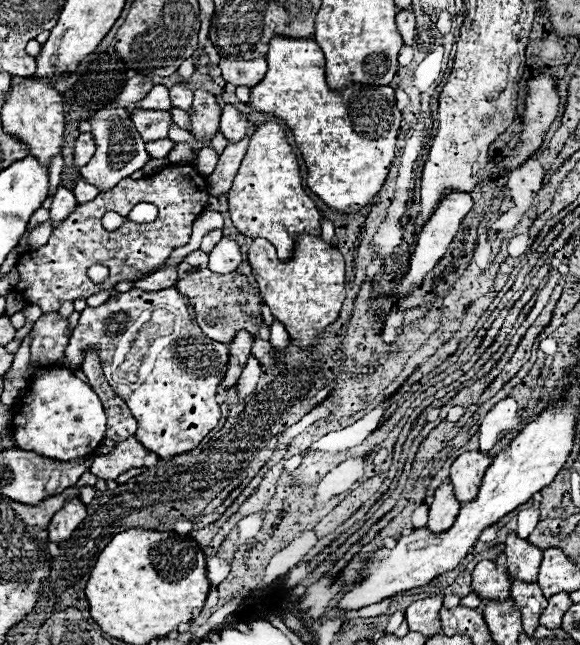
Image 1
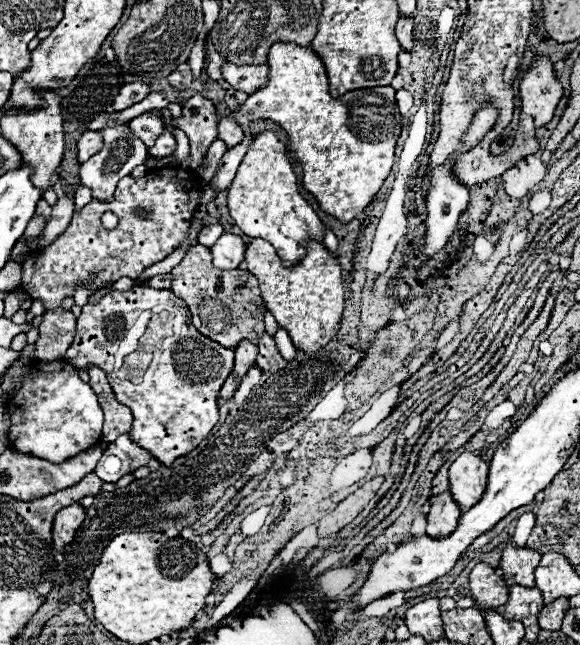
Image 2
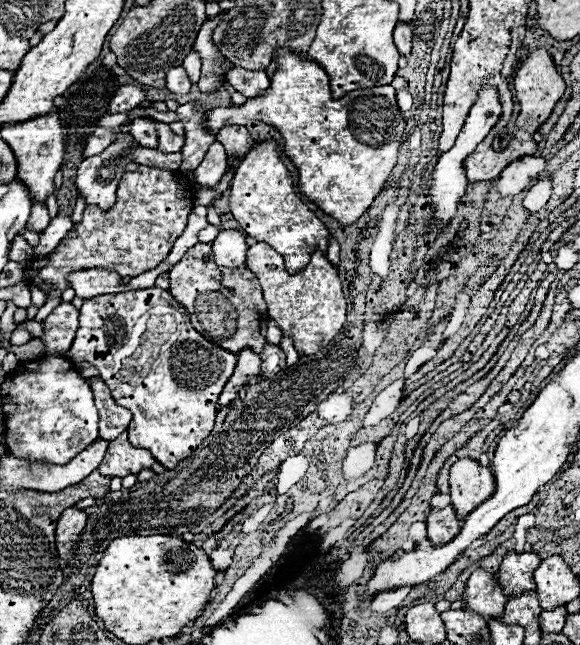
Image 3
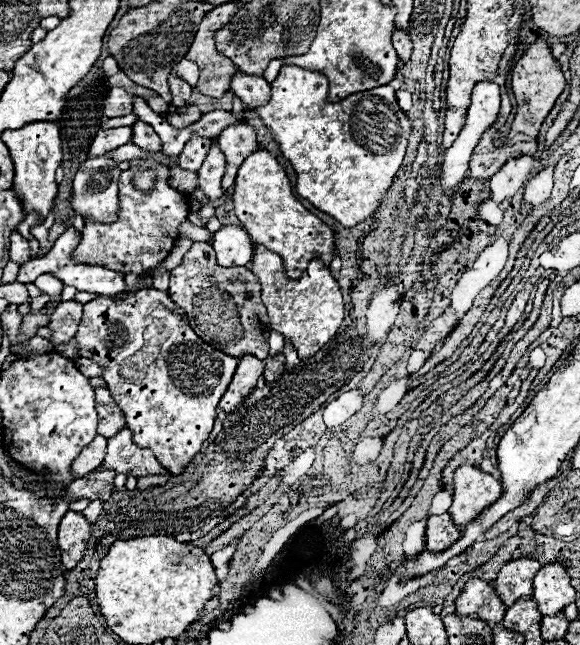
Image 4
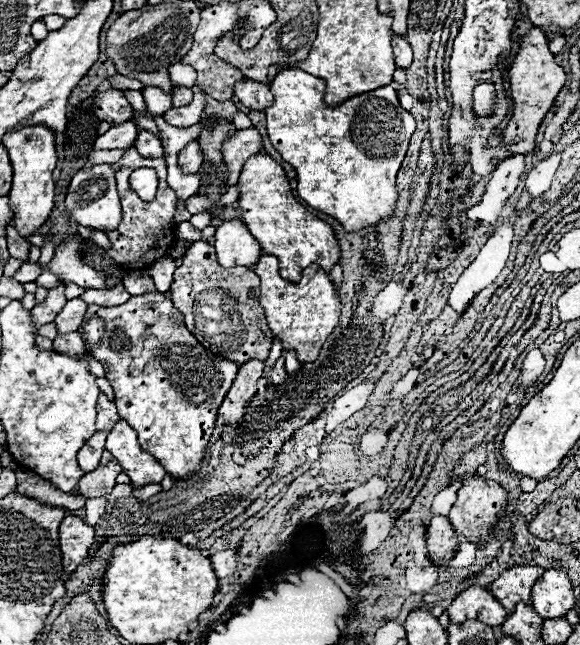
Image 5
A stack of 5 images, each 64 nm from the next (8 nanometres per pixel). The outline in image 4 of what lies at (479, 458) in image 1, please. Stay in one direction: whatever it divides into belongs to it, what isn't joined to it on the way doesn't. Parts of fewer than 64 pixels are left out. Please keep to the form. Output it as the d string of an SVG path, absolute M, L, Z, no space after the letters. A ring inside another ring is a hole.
M460 466L454 472L454 502L448 510L460 532L502 496L502 484L476 466Z

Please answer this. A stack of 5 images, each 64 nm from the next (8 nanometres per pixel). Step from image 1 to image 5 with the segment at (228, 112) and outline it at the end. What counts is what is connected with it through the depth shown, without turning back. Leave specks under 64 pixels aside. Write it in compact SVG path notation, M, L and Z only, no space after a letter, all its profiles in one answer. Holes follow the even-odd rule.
M256 128L238 130L224 142L222 154L224 154L226 164L228 164L228 180L226 180L228 186L238 182L238 176L242 172L244 162L250 156L260 154L260 150L262 150L262 136Z

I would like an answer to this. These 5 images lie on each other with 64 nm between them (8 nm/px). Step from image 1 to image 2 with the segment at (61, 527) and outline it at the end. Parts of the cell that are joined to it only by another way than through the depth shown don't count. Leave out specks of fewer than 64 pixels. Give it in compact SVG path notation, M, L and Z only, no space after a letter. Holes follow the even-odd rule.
M80 504L66 506L56 514L56 520L52 524L52 536L54 536L54 548L58 552L62 552L64 546L74 540L84 518L86 518L86 510Z

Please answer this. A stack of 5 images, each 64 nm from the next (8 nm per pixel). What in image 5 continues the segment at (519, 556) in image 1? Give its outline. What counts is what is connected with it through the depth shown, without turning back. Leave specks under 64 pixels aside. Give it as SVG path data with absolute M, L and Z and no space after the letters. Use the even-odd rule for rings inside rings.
M514 566L514 568L508 568L500 574L498 580L492 582L492 596L508 610L508 612L514 612L516 604L518 602L524 602L524 604L532 604L532 586L534 582L538 580L538 576L542 576L542 568L536 568L536 566Z

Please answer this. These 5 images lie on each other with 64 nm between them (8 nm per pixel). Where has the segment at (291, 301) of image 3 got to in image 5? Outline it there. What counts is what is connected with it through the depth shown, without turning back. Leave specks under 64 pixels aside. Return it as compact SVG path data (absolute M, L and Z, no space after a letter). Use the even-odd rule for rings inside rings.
M270 254L260 256L258 264L254 266L254 272L262 278L260 304L266 310L270 332L274 334L274 338L282 342L284 352L294 350L302 364L314 362L324 340L332 334L334 326L338 324L340 316L340 300L334 284L328 280L328 274L318 266L308 266L300 282L288 282L278 272L278 258Z

